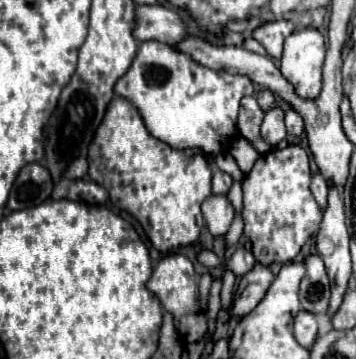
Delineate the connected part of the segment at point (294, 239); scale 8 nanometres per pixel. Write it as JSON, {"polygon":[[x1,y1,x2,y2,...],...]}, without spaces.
{"polygon":[[290,144,282,150,262,154,254,168,244,176,242,188,244,192,248,190,248,196,252,196,243,198,243,209,250,212,242,216,244,234,252,240,252,254,258,262,290,262,300,252,304,242,316,234,322,210,310,192,310,174,308,154,300,146]]}

